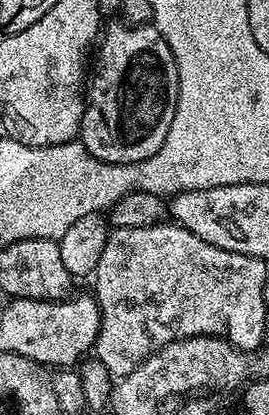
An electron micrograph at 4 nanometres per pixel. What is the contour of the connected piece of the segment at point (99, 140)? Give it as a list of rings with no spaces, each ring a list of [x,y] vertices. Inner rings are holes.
[[[116,22],[102,29],[101,39],[97,44],[99,57],[94,57],[93,71],[89,76],[89,87],[85,92],[83,121],[79,127],[78,139],[87,147],[93,158],[110,164],[128,164],[141,162],[165,142],[173,114],[177,106],[179,93],[179,75],[175,65],[175,56],[169,50],[165,38],[151,24],[124,24]]]

